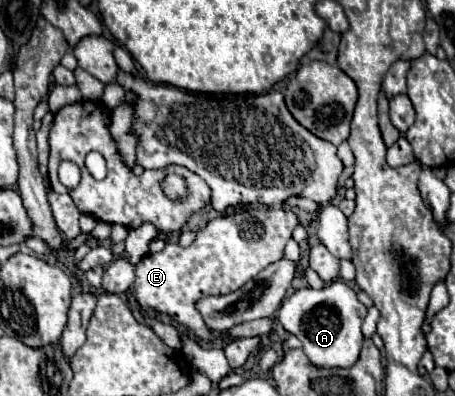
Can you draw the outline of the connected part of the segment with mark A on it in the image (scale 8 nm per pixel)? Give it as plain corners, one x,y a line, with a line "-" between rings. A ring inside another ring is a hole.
335,280
323,290
313,290
313,288
295,290
281,304
277,320
283,324
283,328
289,334
295,334
301,340
303,352
315,366
347,368
355,364
355,360
359,358
359,350
363,342
361,322
365,316
367,316
367,308
357,300
357,294
345,282

